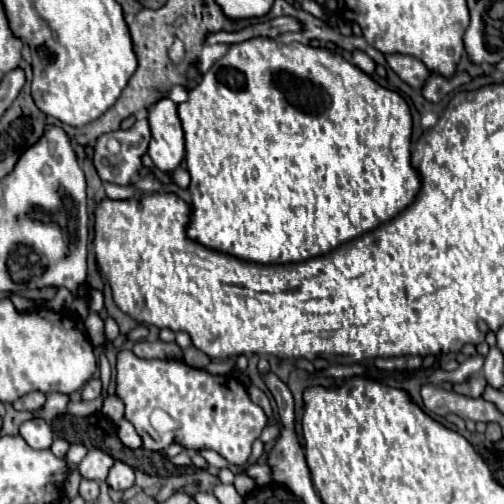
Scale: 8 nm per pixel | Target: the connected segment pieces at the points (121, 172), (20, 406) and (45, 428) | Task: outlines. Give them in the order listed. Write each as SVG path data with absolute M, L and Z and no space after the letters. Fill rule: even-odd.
M139 120L129 130L115 130L103 134L95 142L95 170L103 182L127 186L131 176L141 170L141 156L147 152L151 132L147 120ZM117 140L119 150L111 152L109 142Z
M31 392L31 394L23 396L21 400L17 400L17 402L13 404L13 408L15 408L15 410L35 412L39 406L43 406L43 402L45 402L45 394L35 394L35 392Z
M27 420L21 424L19 434L33 450L47 450L53 442L53 434L47 422L43 420Z

